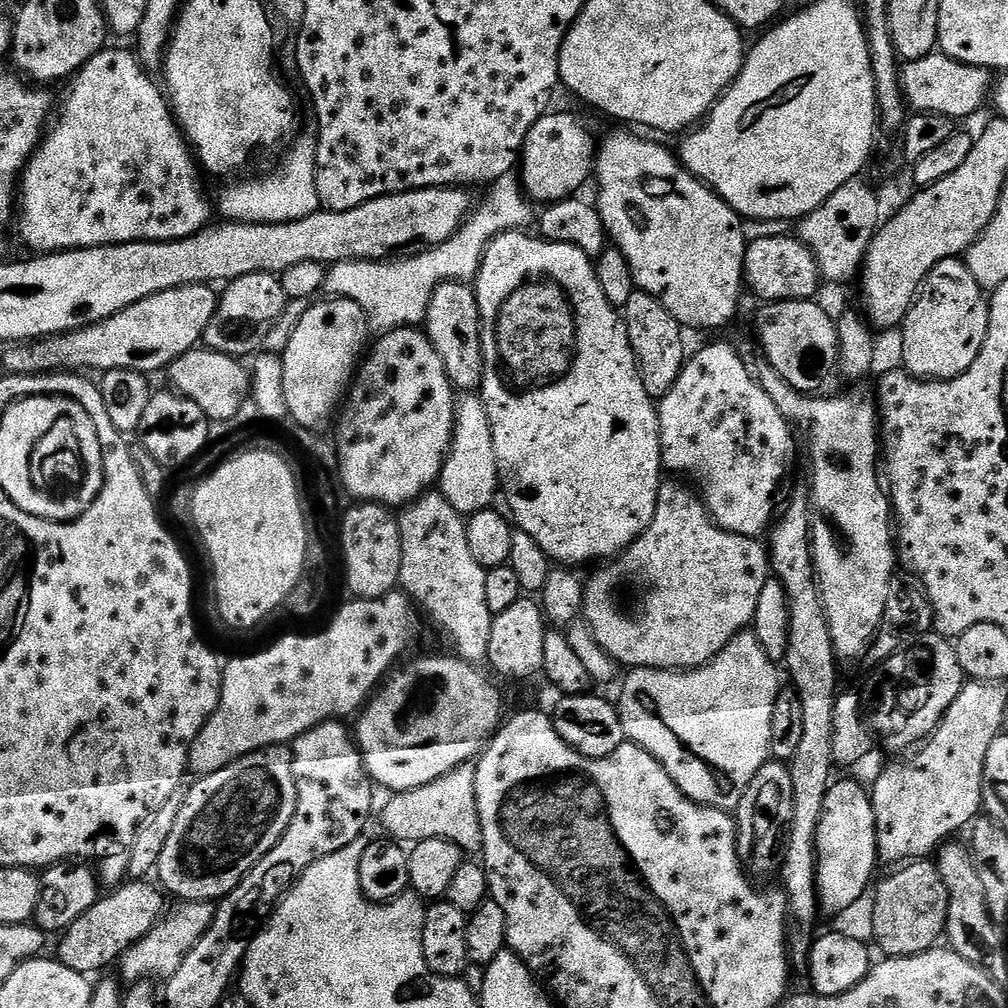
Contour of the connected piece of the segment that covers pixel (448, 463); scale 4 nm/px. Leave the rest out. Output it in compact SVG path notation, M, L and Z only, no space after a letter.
M464 394L456 401L456 429L452 435L452 449L448 451L440 471L438 491L465 518L497 503L500 475L494 454L494 434L486 406L479 395Z

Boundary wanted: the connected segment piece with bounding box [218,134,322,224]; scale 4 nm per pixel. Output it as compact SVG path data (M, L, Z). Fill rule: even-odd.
M304 136L284 156L284 161L261 180L232 184L218 200L218 212L225 221L237 224L285 224L321 211L316 189L316 136Z

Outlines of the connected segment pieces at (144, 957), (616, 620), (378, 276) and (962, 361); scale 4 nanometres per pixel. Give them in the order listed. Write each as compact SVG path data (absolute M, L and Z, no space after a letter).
M186 900L177 905L173 912L171 909L141 940L124 951L118 961L118 969L120 968L119 975L125 981L128 979L128 982L144 982L152 976L161 976L161 978L172 976L174 970L182 966L186 954L190 954L197 939L202 934L206 934L212 921L213 905L207 900Z
M661 483L658 502L654 510L654 522L650 522L648 529L631 544L625 552L620 553L611 562L605 563L584 585L584 610L583 619L591 628L591 634L596 639L598 646L617 665L628 664L629 669L633 668L663 668L665 670L691 670L700 668L711 662L719 652L728 645L740 632L745 631L753 623L755 608L758 606L759 594L770 578L770 552L767 547L760 545L759 539L751 536L739 536L733 532L727 532L719 528L716 521L708 515L708 506L703 499L691 487L683 488L680 484Z
M515 171L507 172L506 174L502 174L502 178L498 178L497 180L490 185L487 189L488 192L488 200L484 200L480 205L475 205L474 211L465 219L464 223L461 224L458 231L450 237L446 242L442 242L438 246L434 246L433 248L427 248L425 252L418 252L414 256L405 256L403 258L393 258L390 260L343 260L342 262L338 262L337 264L331 265L325 271L324 274L324 286L323 291L325 293L331 294L333 297L342 299L342 300L353 300L354 302L358 302L358 306L362 306L362 310L366 315L368 315L368 323L371 325L373 329L377 328L377 333L383 334L386 332L391 332L393 328L406 328L409 326L420 326L424 323L424 316L428 313L428 307L430 306L430 298L434 294L434 290L439 284L444 284L447 280L458 280L461 282L472 282L475 281L476 275L478 274L478 270L480 269L480 263L482 262L482 258L484 257L484 251L488 248L488 243L491 242L495 236L500 236L504 232L514 232L517 230L527 229L529 226L528 223L533 223L534 220L534 212L532 216L532 207L534 207L533 201L529 199L527 195L525 195L523 183L517 175Z
M963 259L943 260L928 272L902 325L903 367L921 380L953 380L978 358L988 333L989 301Z

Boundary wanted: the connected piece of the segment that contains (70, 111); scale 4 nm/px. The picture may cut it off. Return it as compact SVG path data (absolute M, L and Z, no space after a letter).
M105 47L90 62L86 62L75 76L71 77L68 89L64 92L64 101L59 101L58 115L54 123L45 131L36 146L18 181L18 224L20 220L20 240L36 254L66 252L73 248L102 248L105 244L134 244L137 242L159 242L162 240L185 240L207 228L214 216L214 204L208 201L208 192L200 181L202 177L198 161L185 137L182 129L172 115L172 109L161 85L156 84L148 76L135 51L124 48Z

